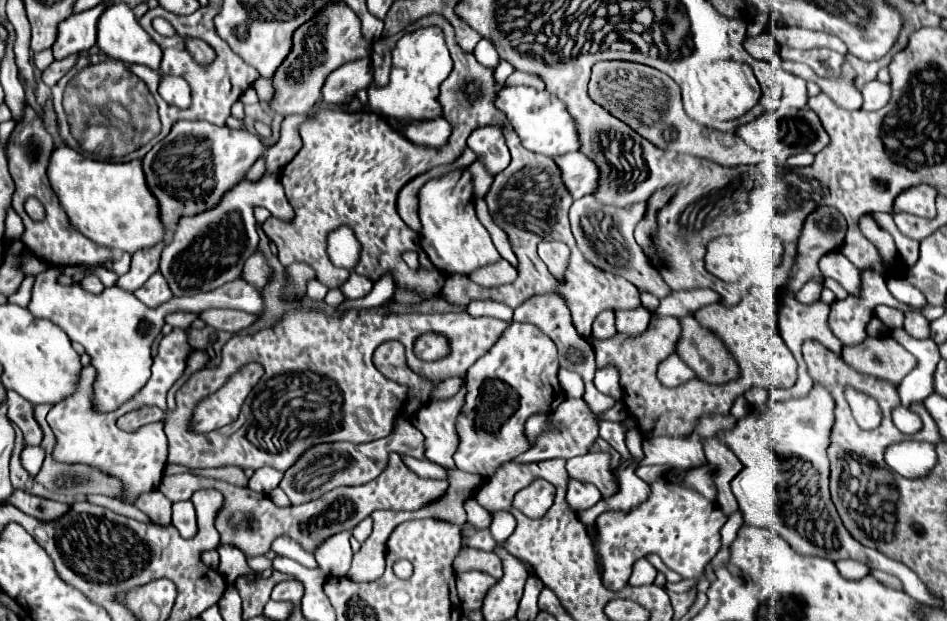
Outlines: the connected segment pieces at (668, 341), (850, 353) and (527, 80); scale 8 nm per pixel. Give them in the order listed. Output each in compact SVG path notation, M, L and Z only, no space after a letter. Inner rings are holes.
M663 316L653 320L651 326L637 338L622 334L615 334L609 340L591 338L591 346L597 354L597 366L603 368L607 364L613 364L619 368L627 412L639 420L639 430L647 438L661 436L661 434L663 436L693 434L699 416L709 416L711 412L727 414L741 392L741 386L735 386L735 384L741 384L739 380L733 380L731 384L723 384L719 388L709 388L709 384L703 384L701 380L687 382L685 386L679 386L679 388L665 388L657 378L657 367L667 356L675 354L679 336L681 336L679 320Z
M891 334L876 339L867 336L857 346L845 346L841 356L847 358L855 370L865 374L875 372L875 376L891 382L901 382L917 366L915 356L901 348Z
M515 70L515 72L507 78L507 86L519 86L519 84L527 84L527 86L533 86L533 88L539 88L539 90L545 88L545 82L543 82L539 76L533 76L533 74Z

